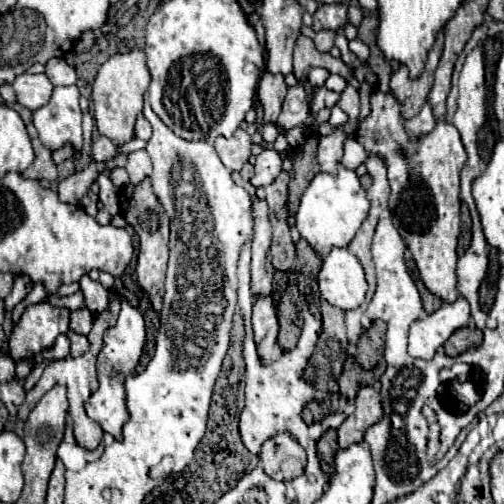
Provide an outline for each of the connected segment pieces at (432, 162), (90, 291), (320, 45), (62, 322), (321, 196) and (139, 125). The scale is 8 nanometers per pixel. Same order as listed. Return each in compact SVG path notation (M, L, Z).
M375 91L375 93L371 93L371 113L369 113L369 117L365 117L359 123L359 129L355 131L355 139L367 149L367 153L377 153L385 159L387 177L389 177L389 185L391 185L389 207L393 213L393 225L397 227L397 231L405 239L405 243L417 263L417 269L421 273L425 287L445 303L457 301L457 273L455 273L457 251L455 249L457 249L457 239L461 233L459 173L467 161L467 153L463 149L459 131L451 123L437 121L437 127L429 135L425 135L421 139L413 139L403 129L399 101L391 93Z
M81 279L79 285L81 285L81 291L83 291L83 295L85 295L87 309L89 309L93 315L103 313L103 311L107 309L109 291L107 291L99 281L85 281L85 279Z
M319 31L313 41L319 51L329 51L335 43L335 31Z
M37 303L25 309L9 337L9 355L19 361L55 343L61 333L69 333L69 311Z
M339 165L337 175L319 173L305 189L299 209L297 209L297 231L299 235L313 247L319 257L325 257L333 247L347 247L369 213L369 199L365 197L365 189L361 187L355 171Z
M143 115L137 117L135 135L137 135L139 139L143 139L143 141L149 141L149 139L151 139L151 125L149 125L149 121L147 121Z

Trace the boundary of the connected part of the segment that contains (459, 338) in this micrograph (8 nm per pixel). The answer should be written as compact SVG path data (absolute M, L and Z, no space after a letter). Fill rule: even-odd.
M463 327L459 331L455 331L443 345L445 353L449 357L457 357L461 355L463 351L471 349L471 347L479 347L483 341L483 331L481 329L469 329L469 327Z

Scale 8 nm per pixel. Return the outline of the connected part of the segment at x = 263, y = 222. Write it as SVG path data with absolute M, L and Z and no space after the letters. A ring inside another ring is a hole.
M261 199L253 201L255 235L253 235L253 259L251 259L251 293L257 297L271 295L273 265L271 265L271 225L267 219L267 203Z

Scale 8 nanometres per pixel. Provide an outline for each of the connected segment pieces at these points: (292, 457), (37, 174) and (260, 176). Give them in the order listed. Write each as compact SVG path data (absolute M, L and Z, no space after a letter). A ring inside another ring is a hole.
M287 431L267 439L261 447L259 459L263 463L265 473L277 481L291 481L299 477L305 471L307 463L305 449Z
M27 127L27 133L31 137L31 143L33 143L33 149L35 149L35 161L29 169L25 169L21 175L27 177L27 179L57 179L57 169L55 169L55 163L51 159L51 151L39 141L37 137L37 131L35 127Z
M263 149L255 163L255 175L249 181L255 187L271 184L282 171L283 160L274 149Z

